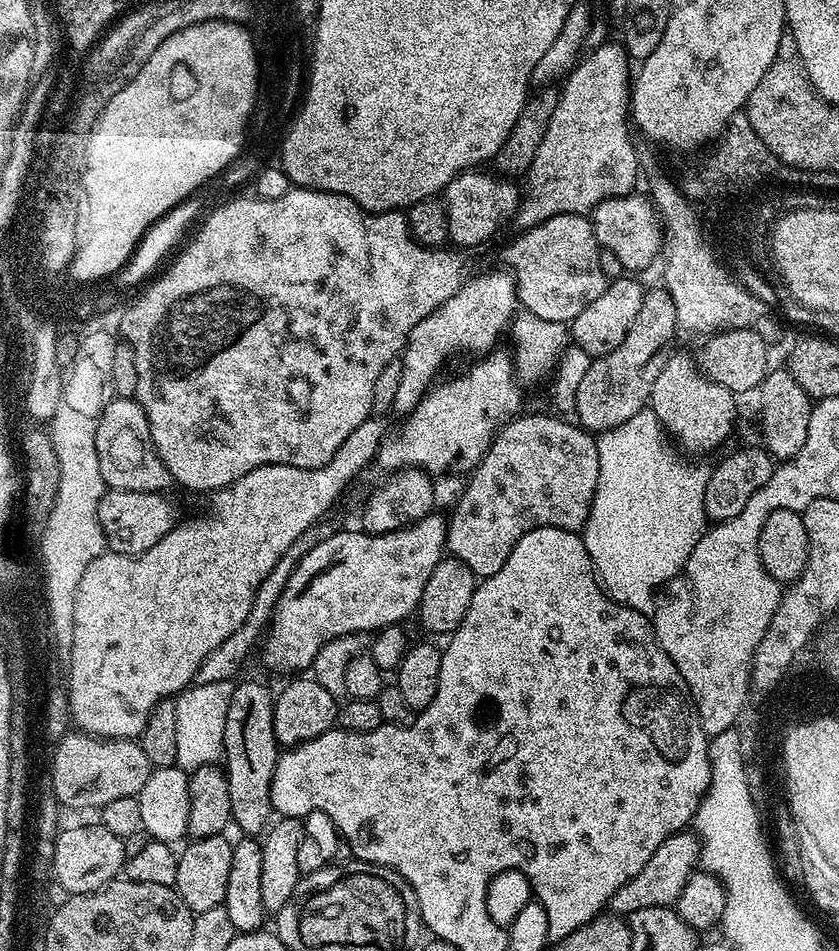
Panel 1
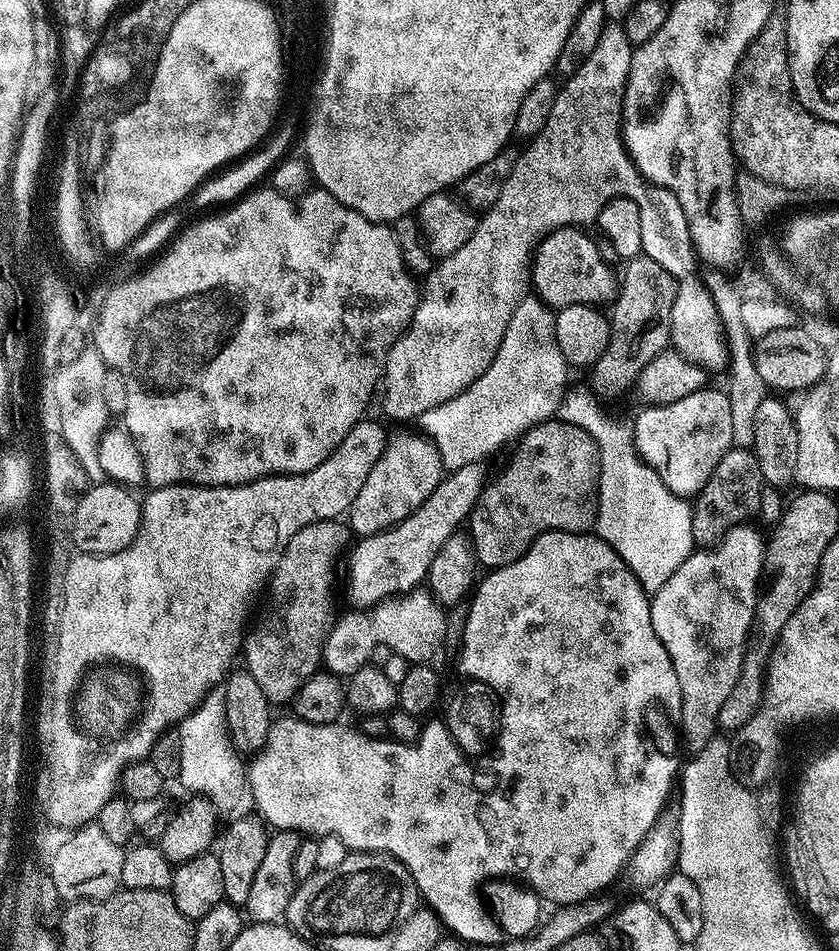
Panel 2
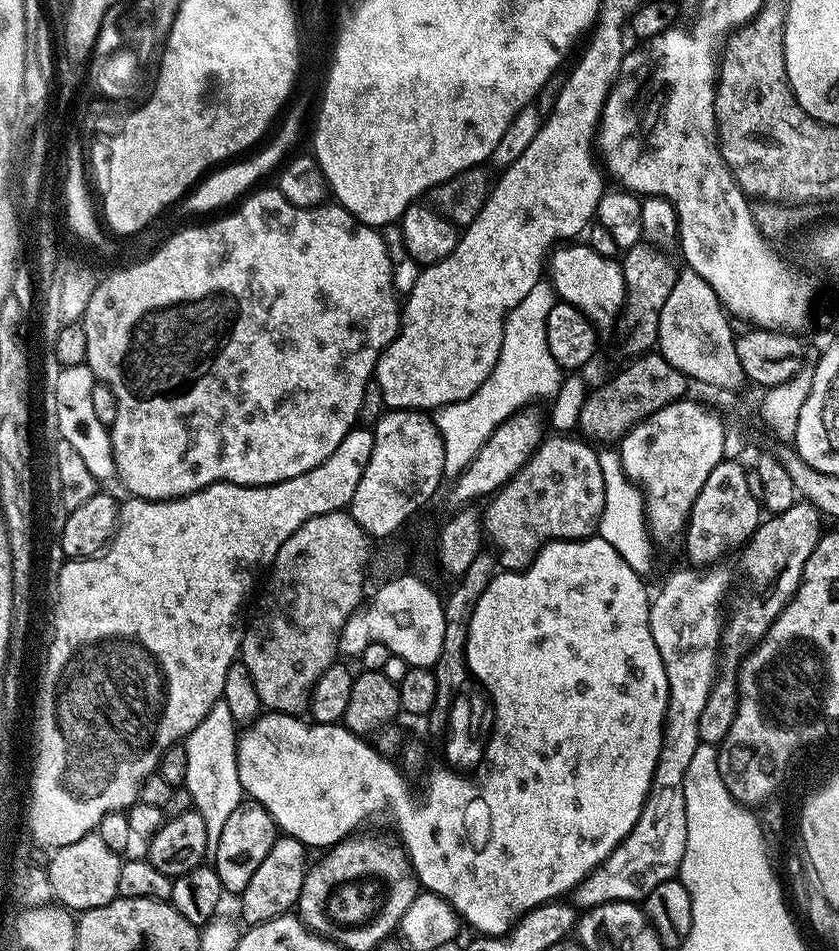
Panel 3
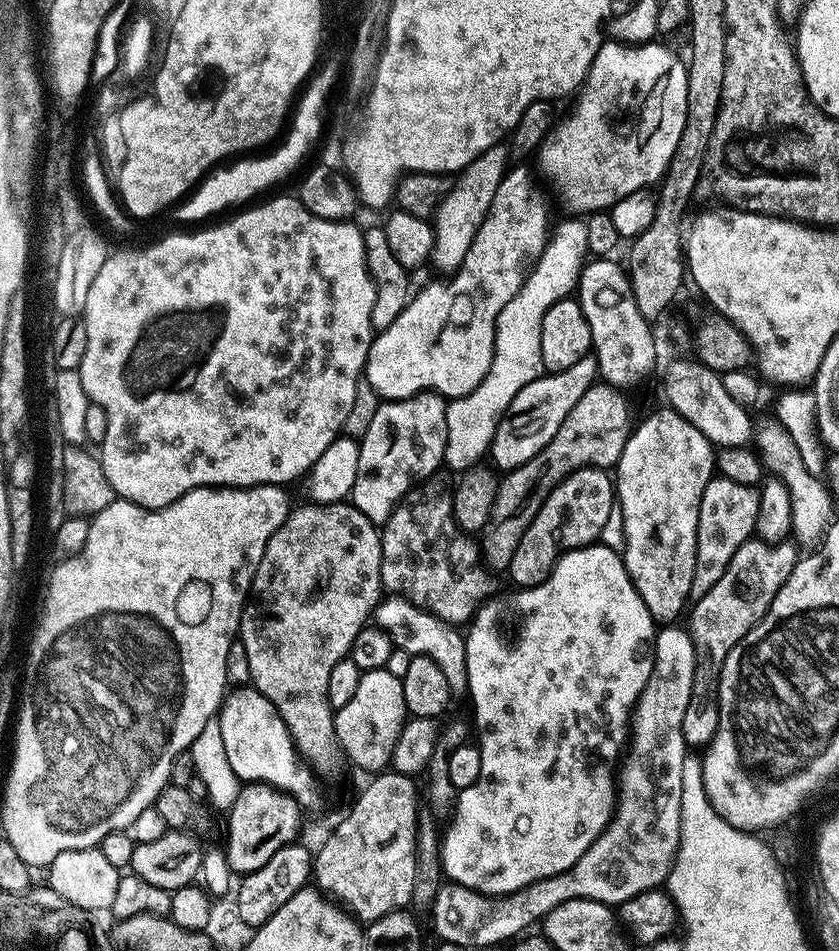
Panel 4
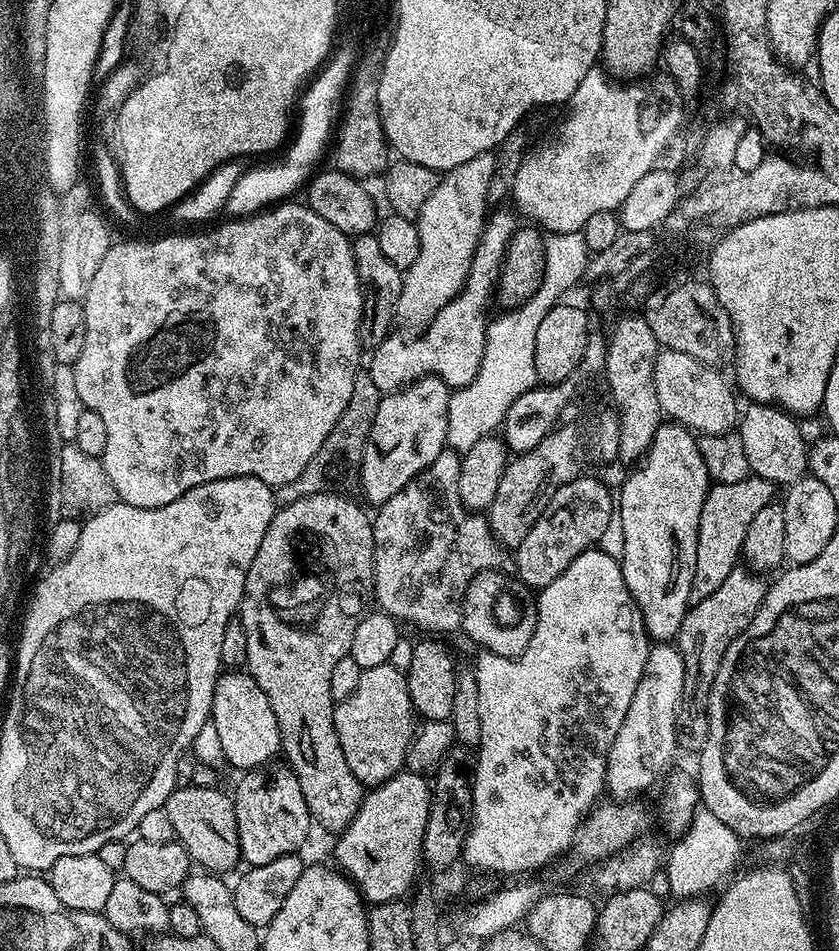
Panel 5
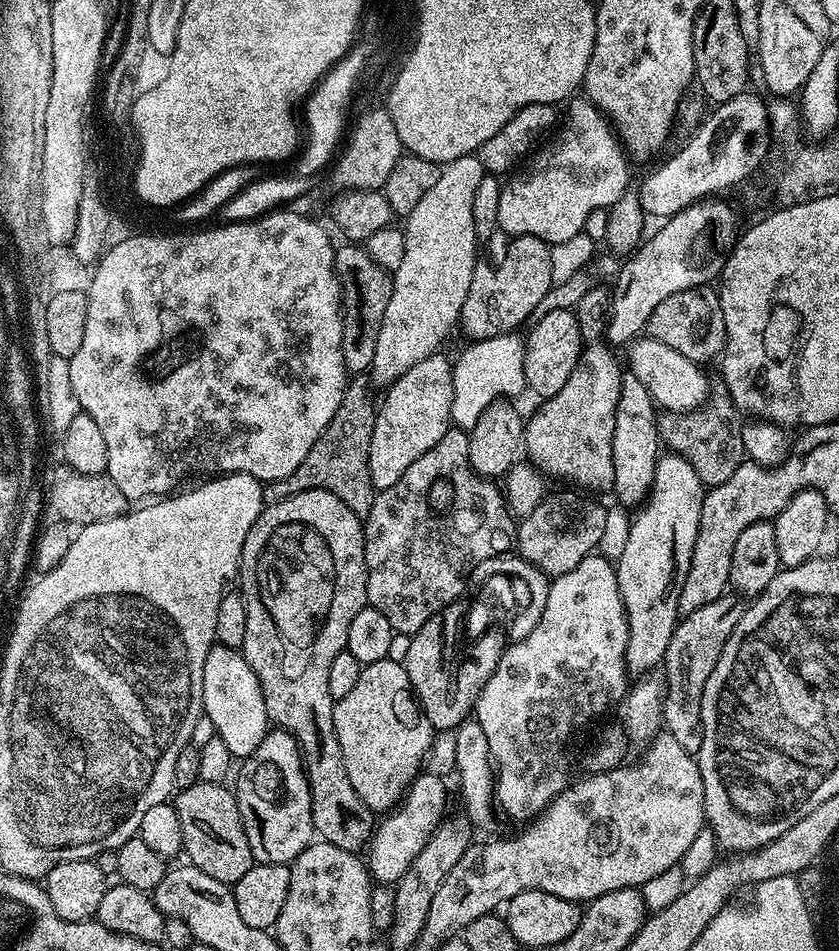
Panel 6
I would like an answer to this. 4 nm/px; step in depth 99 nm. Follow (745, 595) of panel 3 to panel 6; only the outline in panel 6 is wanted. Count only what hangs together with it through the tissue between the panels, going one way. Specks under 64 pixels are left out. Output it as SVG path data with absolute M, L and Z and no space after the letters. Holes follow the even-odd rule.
M732 594L706 602L702 610L694 610L694 614L683 617L677 623L670 646L666 646L662 661L662 676L666 681L662 728L672 735L682 750L693 754L699 753L702 746L702 690L706 690L706 678L714 674L714 666L718 666L722 650L730 634L734 634L734 626L738 626L742 611L739 602Z

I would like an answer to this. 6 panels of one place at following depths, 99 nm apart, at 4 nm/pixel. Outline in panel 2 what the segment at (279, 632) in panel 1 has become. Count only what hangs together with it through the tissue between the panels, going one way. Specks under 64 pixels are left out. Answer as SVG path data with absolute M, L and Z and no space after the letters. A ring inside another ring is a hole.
M483 463L467 464L448 472L434 490L434 494L430 494L430 498L426 498L426 502L422 502L418 510L414 510L402 522L385 532L357 539L351 545L347 553L348 600L353 609L375 608L383 600L417 591L427 581L434 554L438 554L446 538L461 531L466 517L471 514L476 500L482 494L486 483L484 467Z

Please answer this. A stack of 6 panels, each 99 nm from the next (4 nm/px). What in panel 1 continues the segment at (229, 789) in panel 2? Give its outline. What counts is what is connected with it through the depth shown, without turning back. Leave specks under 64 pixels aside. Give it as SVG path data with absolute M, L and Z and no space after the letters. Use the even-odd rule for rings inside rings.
M232 680L193 683L175 697L178 722L178 758L175 767L191 774L207 764L219 765L224 754L226 730L226 706L230 706L230 694L236 684Z

